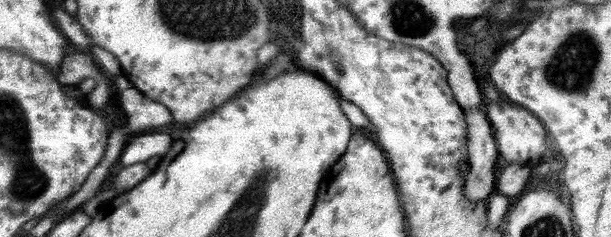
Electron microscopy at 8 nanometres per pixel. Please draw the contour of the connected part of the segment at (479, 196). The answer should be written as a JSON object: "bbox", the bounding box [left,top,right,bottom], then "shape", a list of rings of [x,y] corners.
{"bbox":[462,109,501,202],"shape":[[[484,109],[462,110],[467,119],[467,150],[470,173],[465,177],[464,193],[469,202],[488,200],[497,187],[494,163],[501,160],[493,129]]]}

